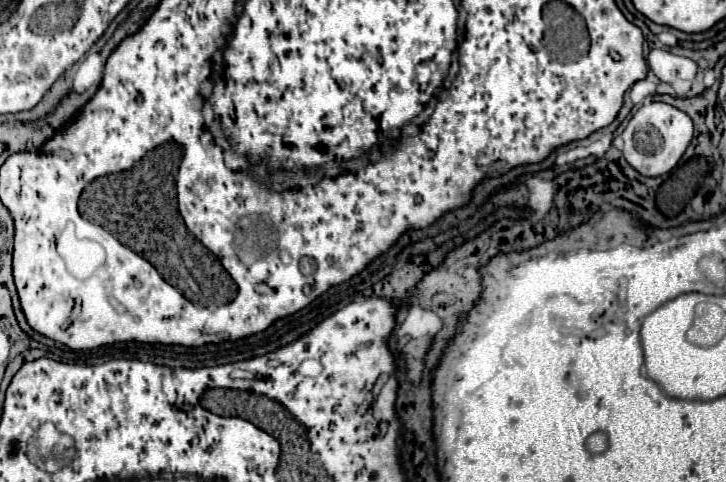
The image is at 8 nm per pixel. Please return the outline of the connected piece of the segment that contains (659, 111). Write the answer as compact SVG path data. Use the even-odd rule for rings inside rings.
M649 102L639 108L633 120L627 124L623 136L623 156L625 160L643 176L659 178L669 174L683 158L685 150L693 140L693 122L685 112L663 104L663 102Z

